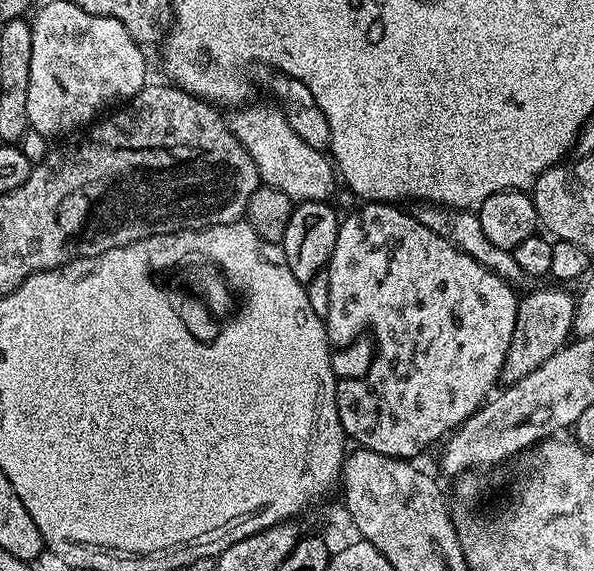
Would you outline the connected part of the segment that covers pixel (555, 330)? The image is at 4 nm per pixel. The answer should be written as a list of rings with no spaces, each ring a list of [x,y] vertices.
[[[551,286],[555,287],[543,287],[540,291],[531,291],[527,296],[524,294],[520,298],[517,323],[513,329],[513,341],[509,345],[509,353],[505,357],[501,376],[504,384],[510,385],[521,381],[521,377],[529,377],[533,369],[545,365],[545,361],[549,361],[553,353],[560,351],[572,334],[576,296],[570,295],[562,286]]]

